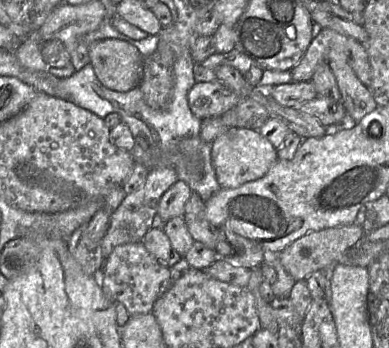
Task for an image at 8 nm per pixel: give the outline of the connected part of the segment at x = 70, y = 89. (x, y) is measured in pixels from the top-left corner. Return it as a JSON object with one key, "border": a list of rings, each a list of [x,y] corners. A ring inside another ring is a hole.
{"border":[[[184,51],[173,65],[173,93],[171,102],[165,110],[155,110],[148,106],[139,87],[128,92],[113,91],[103,86],[88,64],[67,78],[57,78],[44,71],[50,84],[64,92],[66,101],[86,109],[104,119],[110,113],[118,113],[121,121],[130,129],[134,138],[134,150],[138,162],[149,168],[149,173],[142,188],[126,196],[112,213],[108,231],[101,241],[102,254],[107,259],[118,245],[141,242],[152,228],[152,222],[158,212],[158,205],[163,194],[178,180],[176,169],[167,163],[167,157],[174,144],[181,138],[199,136],[202,120],[191,111],[188,94],[195,85],[194,61],[188,51]]]}

